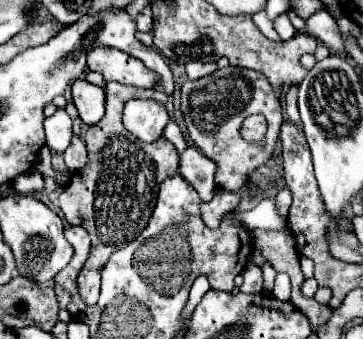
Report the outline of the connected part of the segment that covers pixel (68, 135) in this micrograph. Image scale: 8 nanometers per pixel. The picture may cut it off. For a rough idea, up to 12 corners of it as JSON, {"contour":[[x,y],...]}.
{"contour":[[64,109],[44,119],[46,145],[64,153],[72,141],[72,119]]}

